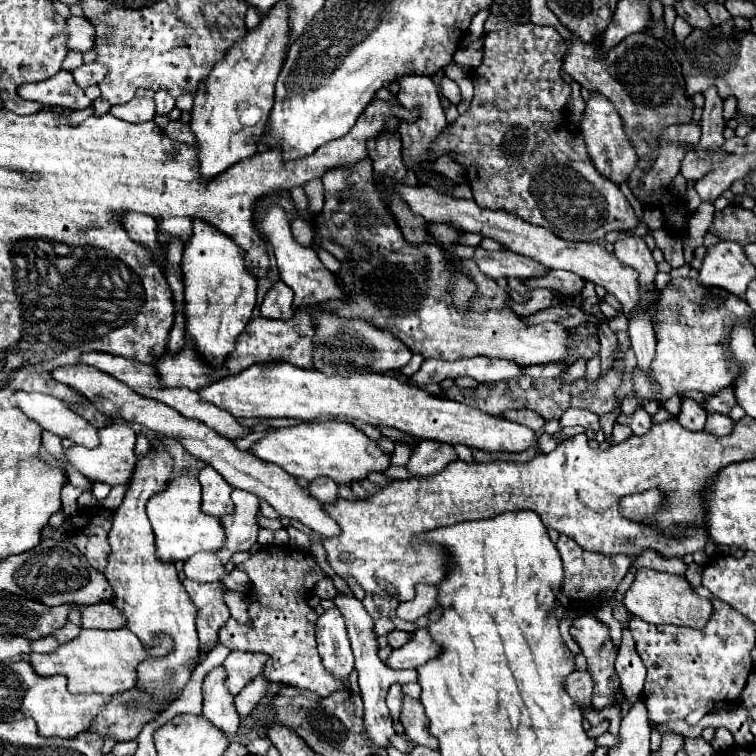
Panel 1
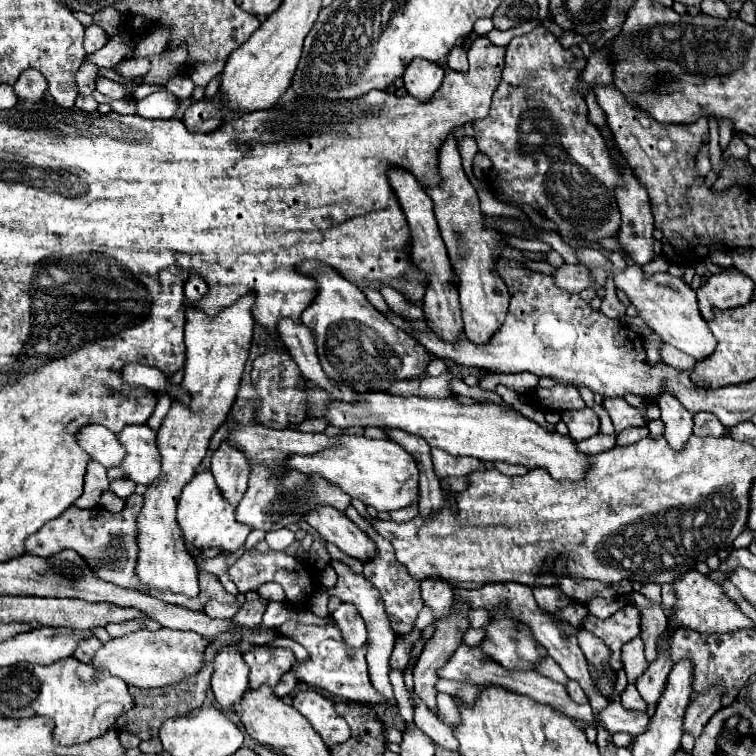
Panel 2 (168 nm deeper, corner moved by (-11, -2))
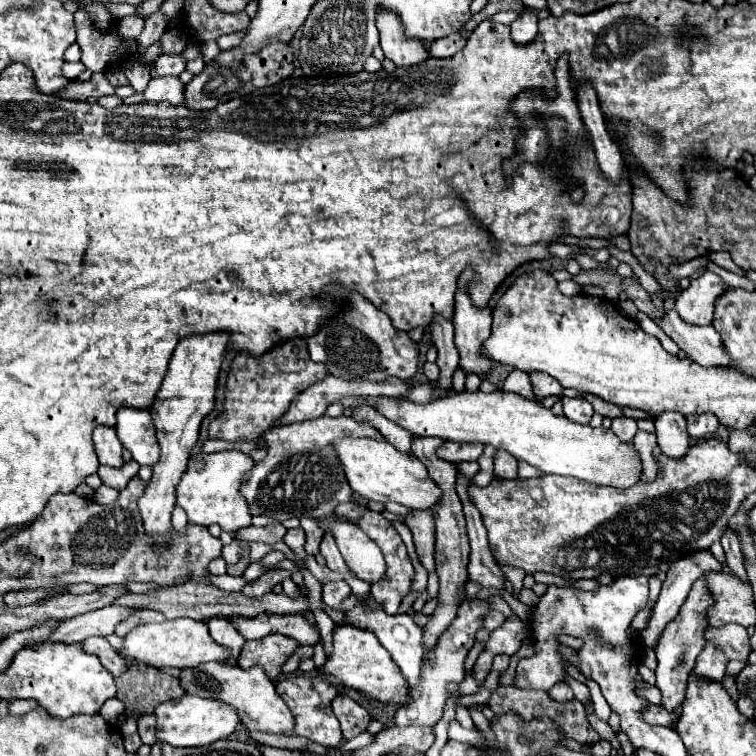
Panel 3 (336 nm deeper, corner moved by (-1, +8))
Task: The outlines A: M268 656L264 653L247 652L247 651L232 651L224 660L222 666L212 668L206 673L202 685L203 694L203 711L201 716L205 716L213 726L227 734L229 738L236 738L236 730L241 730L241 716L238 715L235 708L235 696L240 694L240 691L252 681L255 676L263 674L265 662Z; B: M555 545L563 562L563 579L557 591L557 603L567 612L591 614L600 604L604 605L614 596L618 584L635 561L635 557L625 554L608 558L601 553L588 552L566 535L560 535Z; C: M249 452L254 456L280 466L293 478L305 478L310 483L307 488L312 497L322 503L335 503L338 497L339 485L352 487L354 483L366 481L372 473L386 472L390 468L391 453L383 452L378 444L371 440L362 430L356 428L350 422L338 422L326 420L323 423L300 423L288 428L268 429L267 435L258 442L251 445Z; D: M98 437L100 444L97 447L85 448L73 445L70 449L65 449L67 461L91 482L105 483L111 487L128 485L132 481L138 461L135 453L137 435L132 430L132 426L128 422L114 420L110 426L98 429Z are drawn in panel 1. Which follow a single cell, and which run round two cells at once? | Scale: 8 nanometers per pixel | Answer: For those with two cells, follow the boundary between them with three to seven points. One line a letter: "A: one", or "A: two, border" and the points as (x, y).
A: two, border (223, 664), (226, 674), (224, 685), (234, 696)
B: one
C: two, border (310, 482), (316, 477), (326, 476), (338, 485)
D: one

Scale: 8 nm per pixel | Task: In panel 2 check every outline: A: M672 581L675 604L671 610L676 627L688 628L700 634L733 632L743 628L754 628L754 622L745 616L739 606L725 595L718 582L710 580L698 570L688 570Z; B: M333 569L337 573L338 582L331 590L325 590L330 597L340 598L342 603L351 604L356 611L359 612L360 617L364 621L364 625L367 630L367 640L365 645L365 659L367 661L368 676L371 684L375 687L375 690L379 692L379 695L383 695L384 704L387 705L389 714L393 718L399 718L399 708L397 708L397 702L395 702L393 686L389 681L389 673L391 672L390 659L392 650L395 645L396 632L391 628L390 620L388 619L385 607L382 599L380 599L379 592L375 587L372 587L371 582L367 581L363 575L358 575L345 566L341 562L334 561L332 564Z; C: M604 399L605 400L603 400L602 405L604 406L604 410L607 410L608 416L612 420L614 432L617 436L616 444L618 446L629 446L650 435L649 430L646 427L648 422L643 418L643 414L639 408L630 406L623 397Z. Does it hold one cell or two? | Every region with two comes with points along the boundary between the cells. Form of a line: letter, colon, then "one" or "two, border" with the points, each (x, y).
A: one
B: one
C: two, border (645, 427), (630, 426), (616, 434)

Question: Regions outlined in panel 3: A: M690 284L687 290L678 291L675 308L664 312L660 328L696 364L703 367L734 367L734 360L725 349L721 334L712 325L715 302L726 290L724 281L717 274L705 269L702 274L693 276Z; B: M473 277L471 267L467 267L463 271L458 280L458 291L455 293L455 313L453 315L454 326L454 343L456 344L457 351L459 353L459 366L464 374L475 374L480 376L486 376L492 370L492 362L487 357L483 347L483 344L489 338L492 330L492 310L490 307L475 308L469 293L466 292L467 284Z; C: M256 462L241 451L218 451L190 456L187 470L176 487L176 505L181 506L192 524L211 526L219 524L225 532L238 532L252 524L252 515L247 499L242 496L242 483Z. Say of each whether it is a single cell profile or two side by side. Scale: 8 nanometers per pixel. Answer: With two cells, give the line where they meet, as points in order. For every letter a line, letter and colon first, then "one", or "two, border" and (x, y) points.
A: two, border (675, 309), (675, 313), (686, 324), (711, 325)
B: one
C: one

